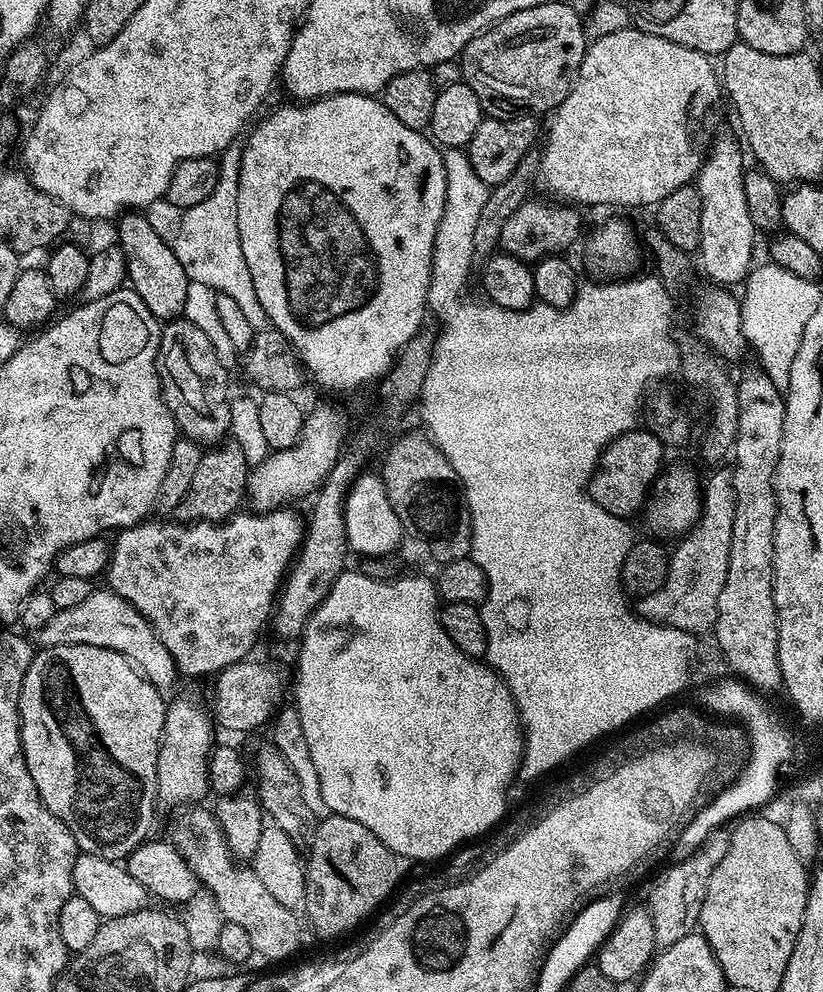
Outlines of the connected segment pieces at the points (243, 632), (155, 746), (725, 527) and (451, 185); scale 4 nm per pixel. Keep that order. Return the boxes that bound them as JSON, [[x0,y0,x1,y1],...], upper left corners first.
[[106,510,306,677],[20,644,168,861],[638,468,736,634],[432,148,490,292]]

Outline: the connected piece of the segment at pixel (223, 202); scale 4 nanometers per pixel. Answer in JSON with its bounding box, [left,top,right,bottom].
[172,132,269,330]

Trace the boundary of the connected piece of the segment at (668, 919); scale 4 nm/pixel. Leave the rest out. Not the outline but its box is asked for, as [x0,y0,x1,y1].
[646,831,728,949]

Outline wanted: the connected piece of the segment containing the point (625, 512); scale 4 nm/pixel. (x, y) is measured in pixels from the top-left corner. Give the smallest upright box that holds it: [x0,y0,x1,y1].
[588,426,666,518]

